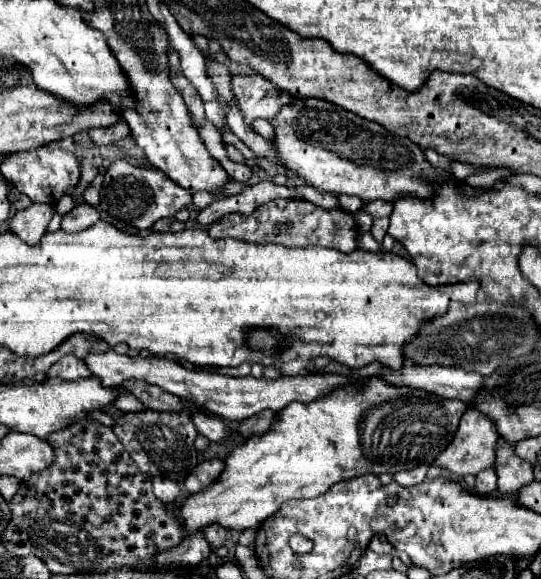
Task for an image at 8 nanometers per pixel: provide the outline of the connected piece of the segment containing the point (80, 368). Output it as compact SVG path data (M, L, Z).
M68 355L62 361L58 361L58 365L52 367L52 375L66 379L66 381L74 381L82 377L92 377L92 371L86 367L84 361L76 359L74 355Z

